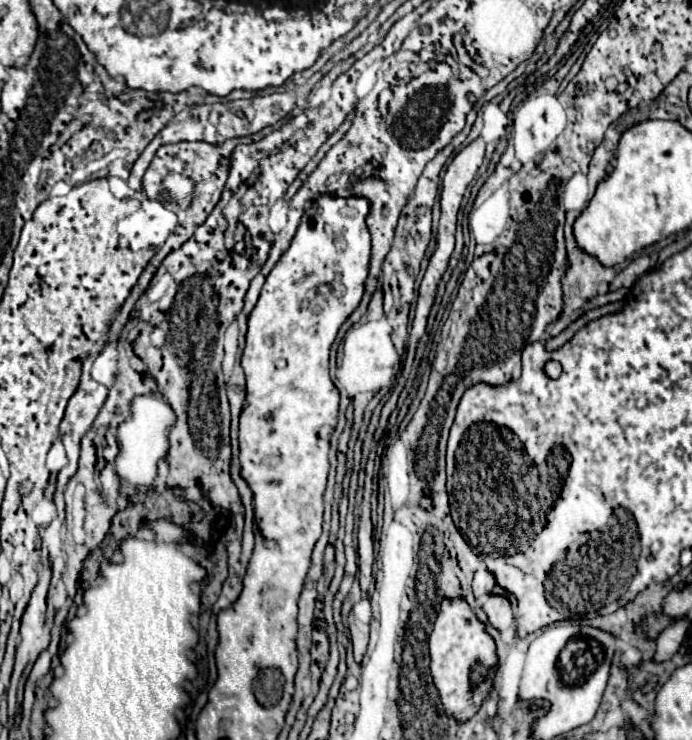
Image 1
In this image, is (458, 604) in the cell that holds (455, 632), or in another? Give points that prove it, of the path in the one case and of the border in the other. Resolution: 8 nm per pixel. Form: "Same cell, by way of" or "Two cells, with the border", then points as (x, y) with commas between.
Same cell, by way of (456, 618)

